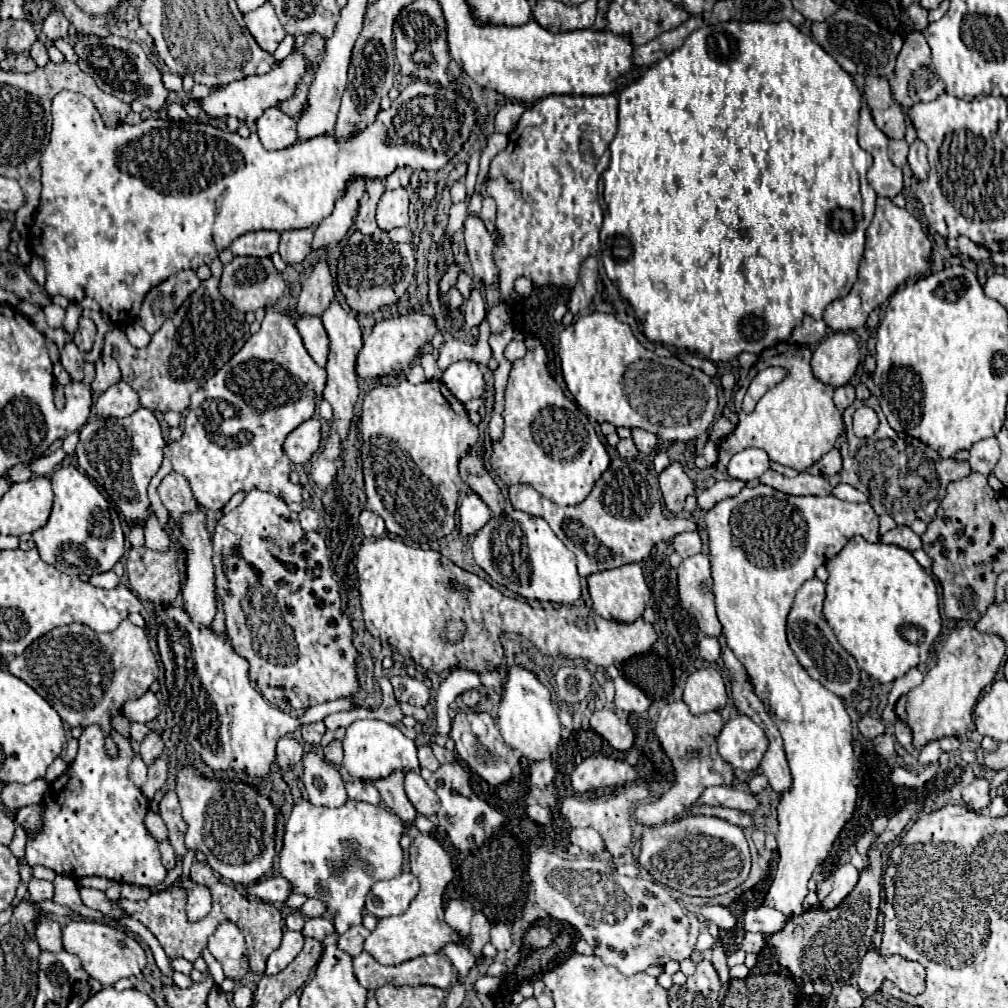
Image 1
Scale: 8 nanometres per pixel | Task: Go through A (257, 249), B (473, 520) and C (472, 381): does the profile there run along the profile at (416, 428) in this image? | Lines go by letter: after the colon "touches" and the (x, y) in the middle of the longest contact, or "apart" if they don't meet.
A: apart
B: touches (457, 506)
C: touches (451, 392)

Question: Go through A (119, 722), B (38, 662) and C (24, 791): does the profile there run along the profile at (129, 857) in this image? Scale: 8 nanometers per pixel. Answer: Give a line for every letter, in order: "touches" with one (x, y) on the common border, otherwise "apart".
A: touches (120, 734)
B: touches (104, 740)
C: touches (46, 795)

